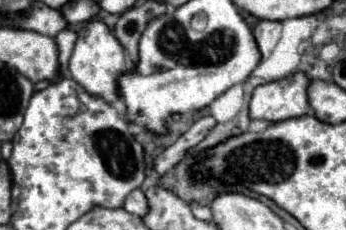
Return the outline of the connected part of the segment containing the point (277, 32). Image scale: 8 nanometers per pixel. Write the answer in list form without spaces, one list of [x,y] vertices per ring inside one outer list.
[[[259,20],[255,30],[253,30],[255,42],[259,46],[259,52],[265,58],[271,56],[273,48],[277,46],[279,38],[281,38],[281,22],[271,22],[271,20]]]

